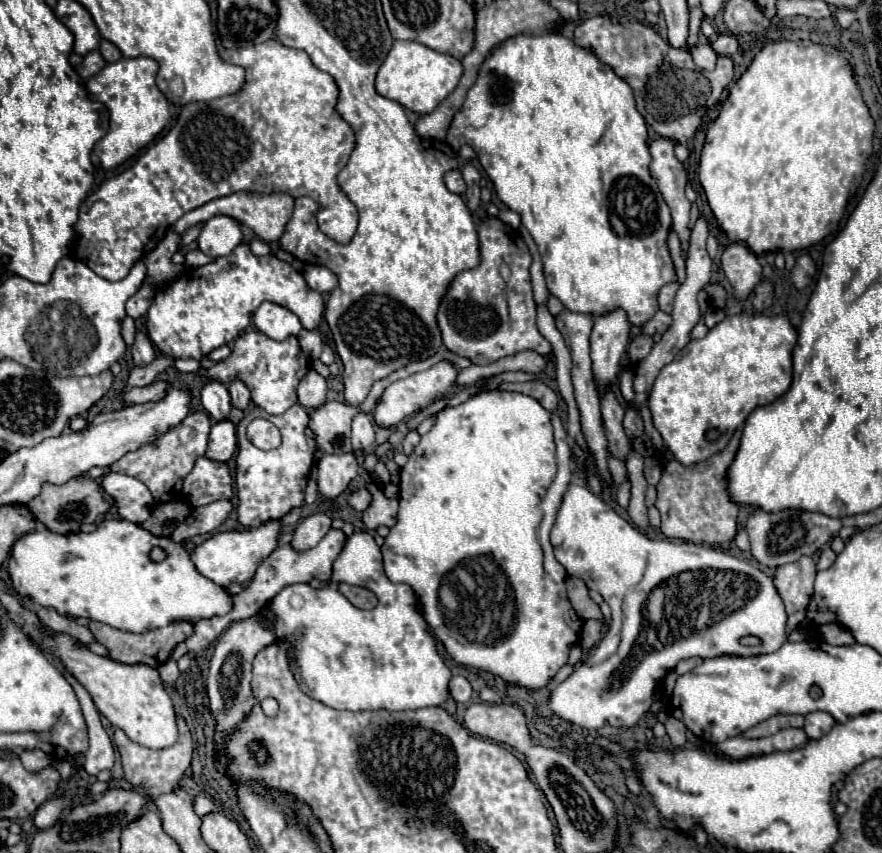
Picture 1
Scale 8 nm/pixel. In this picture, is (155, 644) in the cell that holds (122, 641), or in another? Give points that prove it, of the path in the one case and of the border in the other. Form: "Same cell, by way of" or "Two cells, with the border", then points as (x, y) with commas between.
Same cell, by way of (140, 645)

